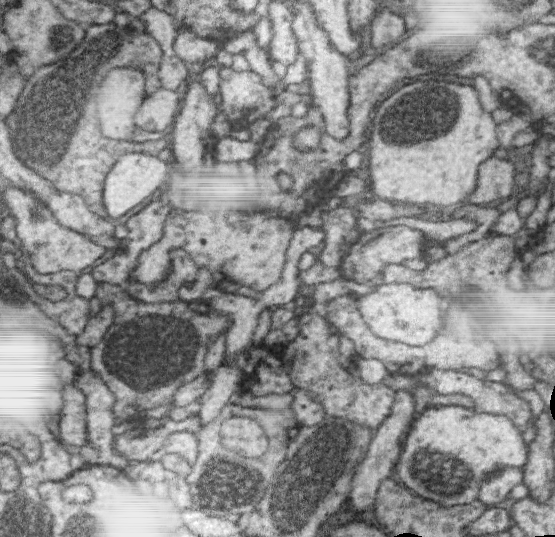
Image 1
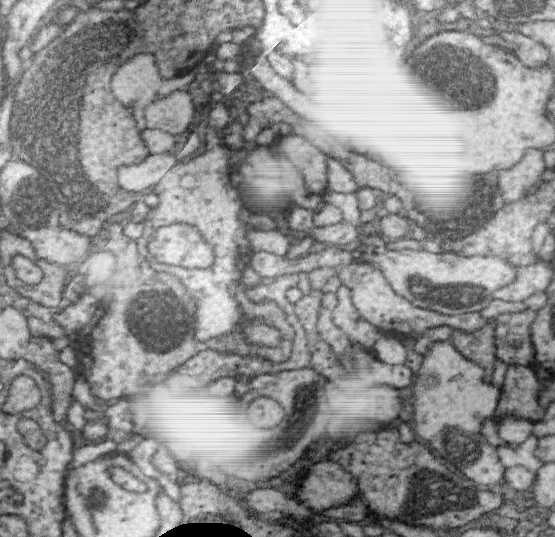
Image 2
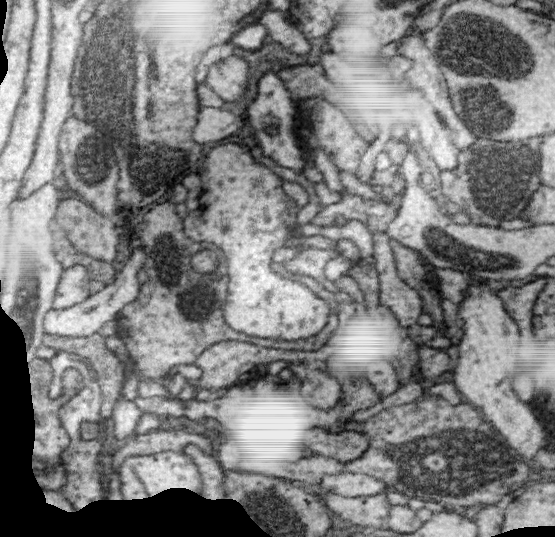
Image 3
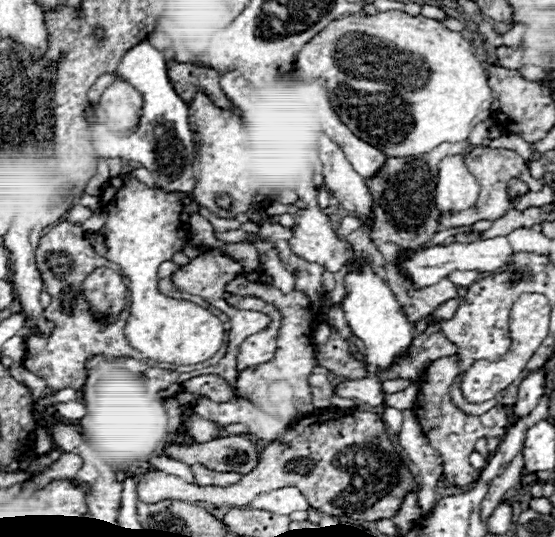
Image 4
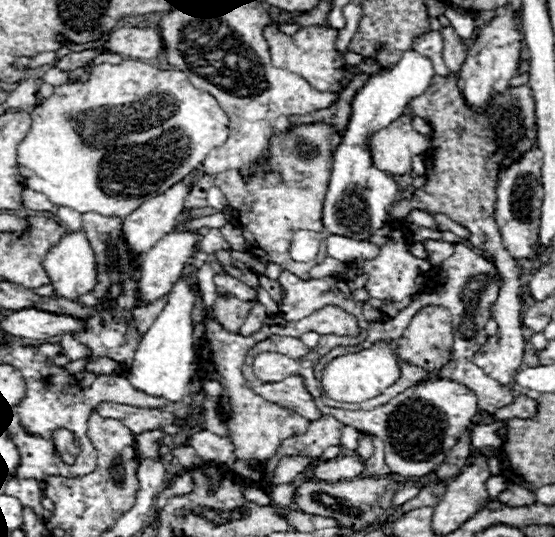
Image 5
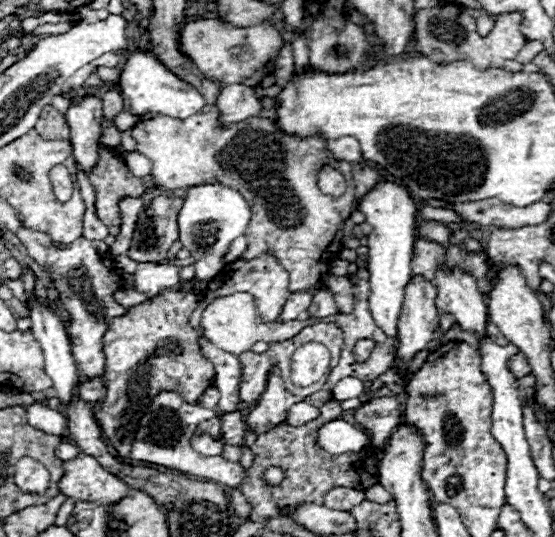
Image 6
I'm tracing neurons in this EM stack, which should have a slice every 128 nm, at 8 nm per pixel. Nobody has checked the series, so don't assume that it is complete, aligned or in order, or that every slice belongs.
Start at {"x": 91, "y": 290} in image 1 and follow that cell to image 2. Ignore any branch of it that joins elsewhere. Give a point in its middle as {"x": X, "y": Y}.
{"x": 100, "y": 266}

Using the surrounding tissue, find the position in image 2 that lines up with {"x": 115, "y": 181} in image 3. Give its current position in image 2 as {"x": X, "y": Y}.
{"x": 56, "y": 222}

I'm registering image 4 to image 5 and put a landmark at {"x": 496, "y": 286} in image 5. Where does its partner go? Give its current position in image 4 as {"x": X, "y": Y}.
{"x": 33, "y": 256}

